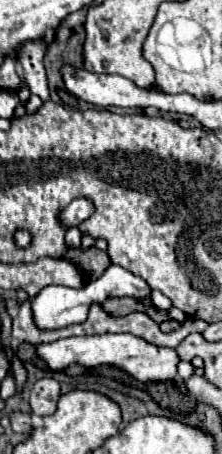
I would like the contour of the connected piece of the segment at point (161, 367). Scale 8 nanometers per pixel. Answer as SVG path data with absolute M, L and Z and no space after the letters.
M103 334L103 336L85 336L85 338L63 338L51 344L39 344L35 354L45 360L51 372L61 372L71 364L79 364L83 368L97 368L97 366L115 366L135 380L147 382L171 382L175 378L175 368L179 364L179 356L173 348L167 346L153 346L133 334Z

